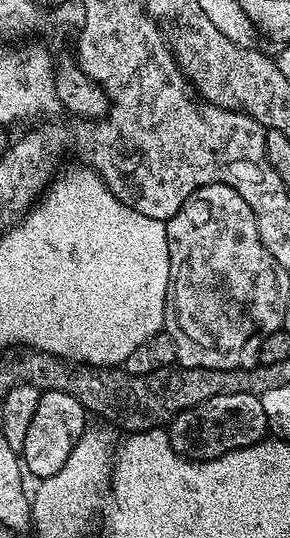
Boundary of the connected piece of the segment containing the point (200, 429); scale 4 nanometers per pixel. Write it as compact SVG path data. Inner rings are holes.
M236 394L211 396L203 400L203 404L195 404L179 412L173 421L168 423L167 433L171 440L171 448L176 454L194 462L206 462L232 450L247 448L260 442L270 433L270 428L260 397L255 394Z

